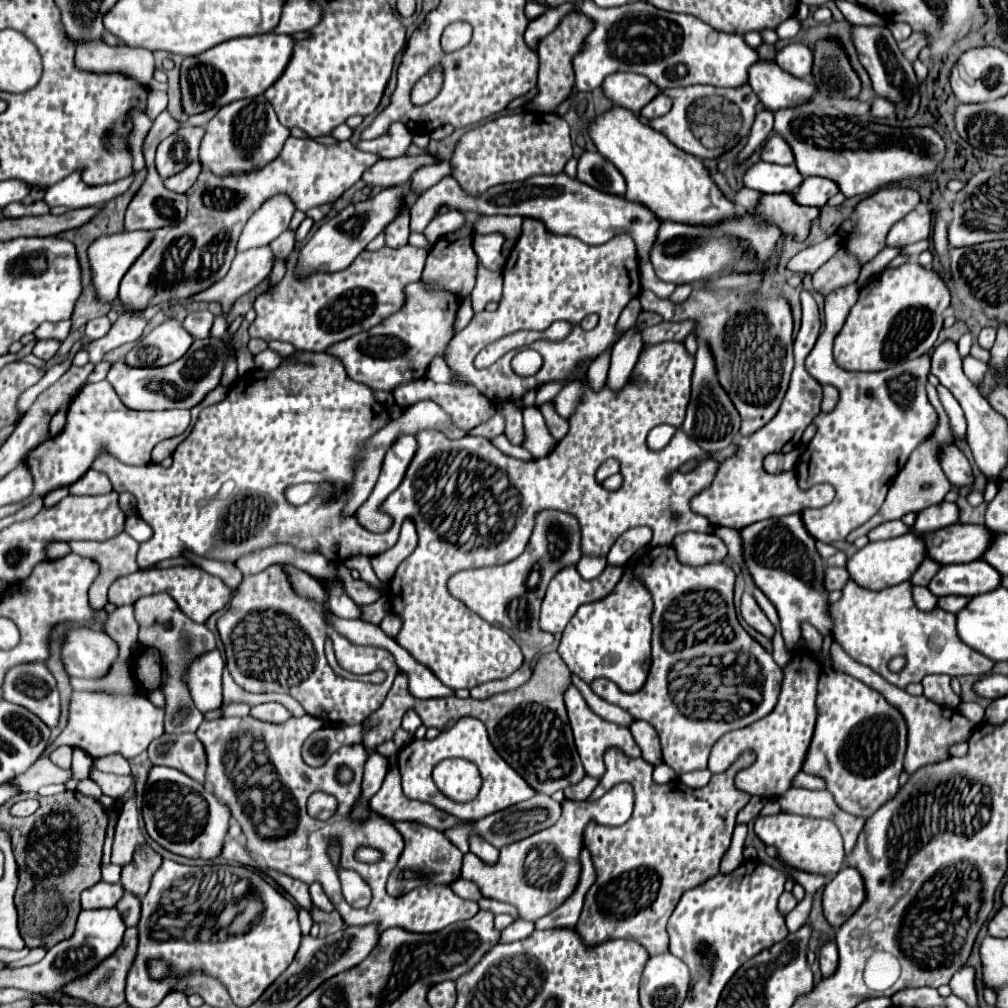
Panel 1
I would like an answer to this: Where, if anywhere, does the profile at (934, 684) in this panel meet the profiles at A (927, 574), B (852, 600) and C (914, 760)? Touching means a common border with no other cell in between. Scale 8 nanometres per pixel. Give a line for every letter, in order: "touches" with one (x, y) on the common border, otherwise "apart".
A: apart
B: touches (936, 673)
C: touches (938, 703)

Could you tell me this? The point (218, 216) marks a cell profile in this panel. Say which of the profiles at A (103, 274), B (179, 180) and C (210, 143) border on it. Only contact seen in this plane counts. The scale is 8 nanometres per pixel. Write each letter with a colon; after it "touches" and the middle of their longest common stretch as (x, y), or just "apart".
A: touches (134, 262)
B: touches (194, 181)
C: touches (249, 170)

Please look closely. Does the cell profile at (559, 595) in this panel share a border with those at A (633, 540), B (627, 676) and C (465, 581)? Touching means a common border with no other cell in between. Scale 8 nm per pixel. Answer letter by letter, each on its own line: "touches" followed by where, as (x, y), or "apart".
A: touches (619, 565)
B: touches (597, 600)
C: touches (543, 598)

